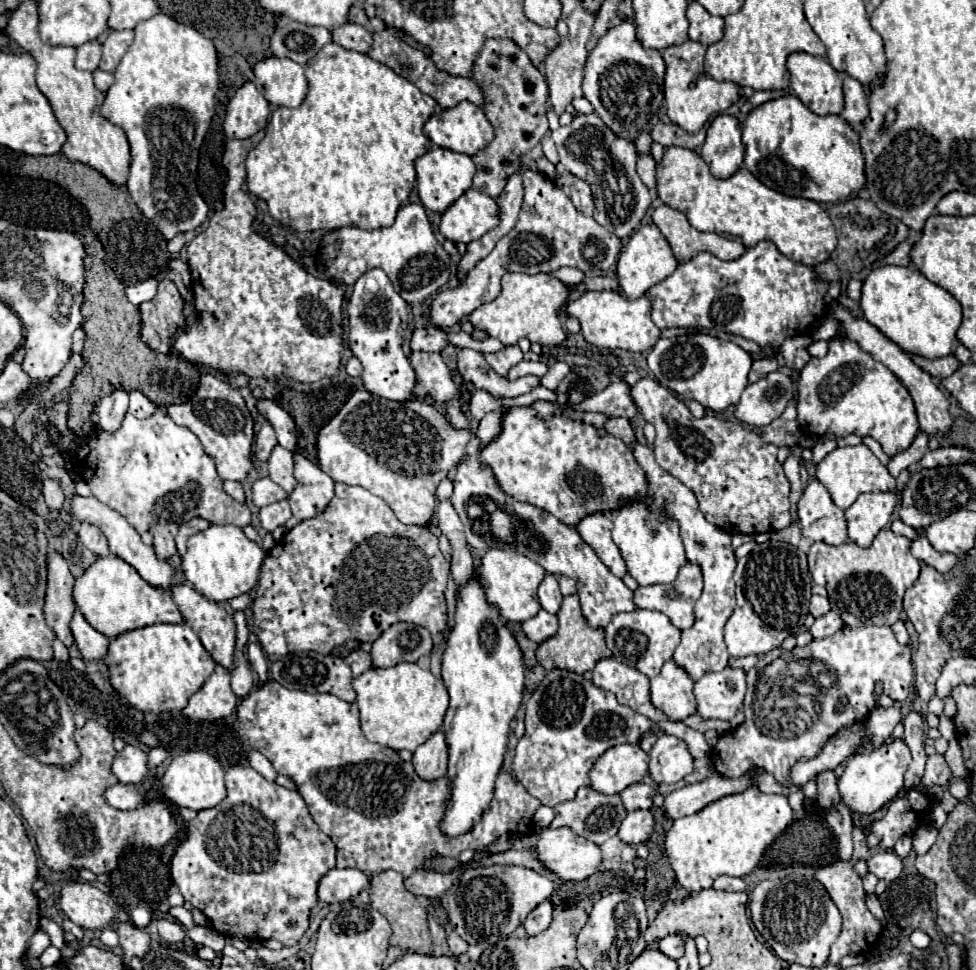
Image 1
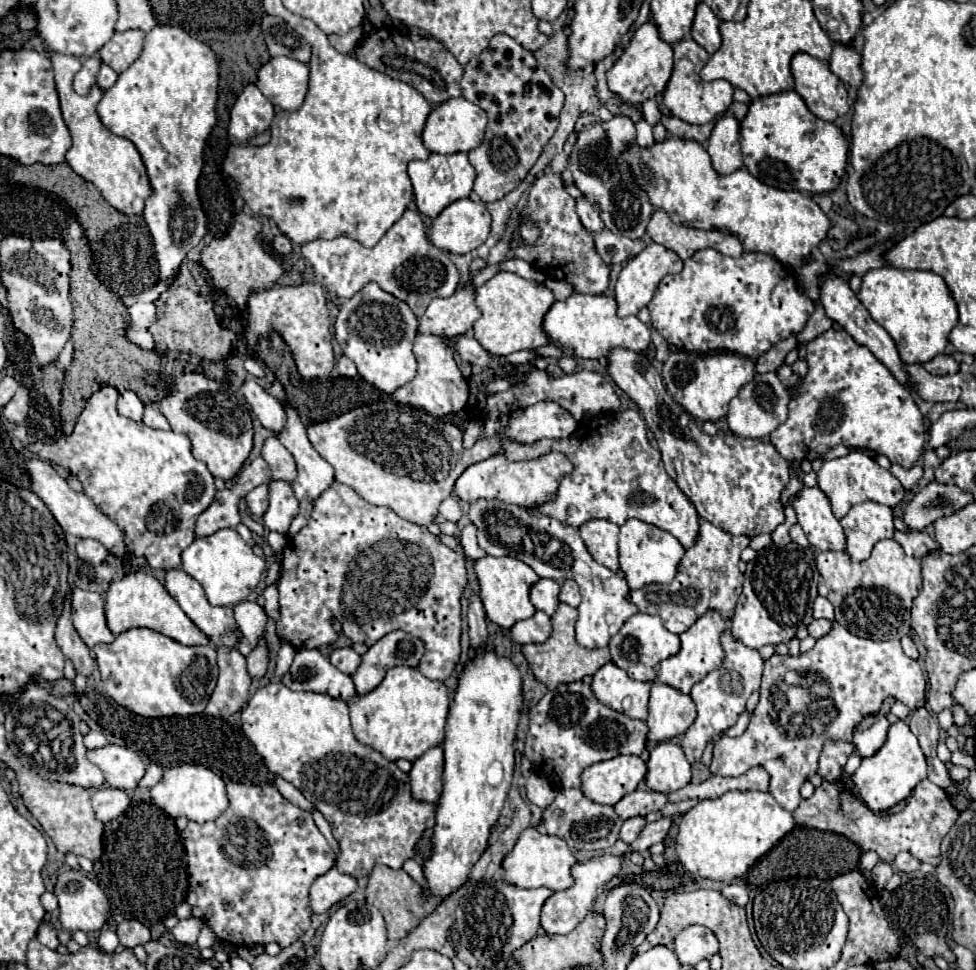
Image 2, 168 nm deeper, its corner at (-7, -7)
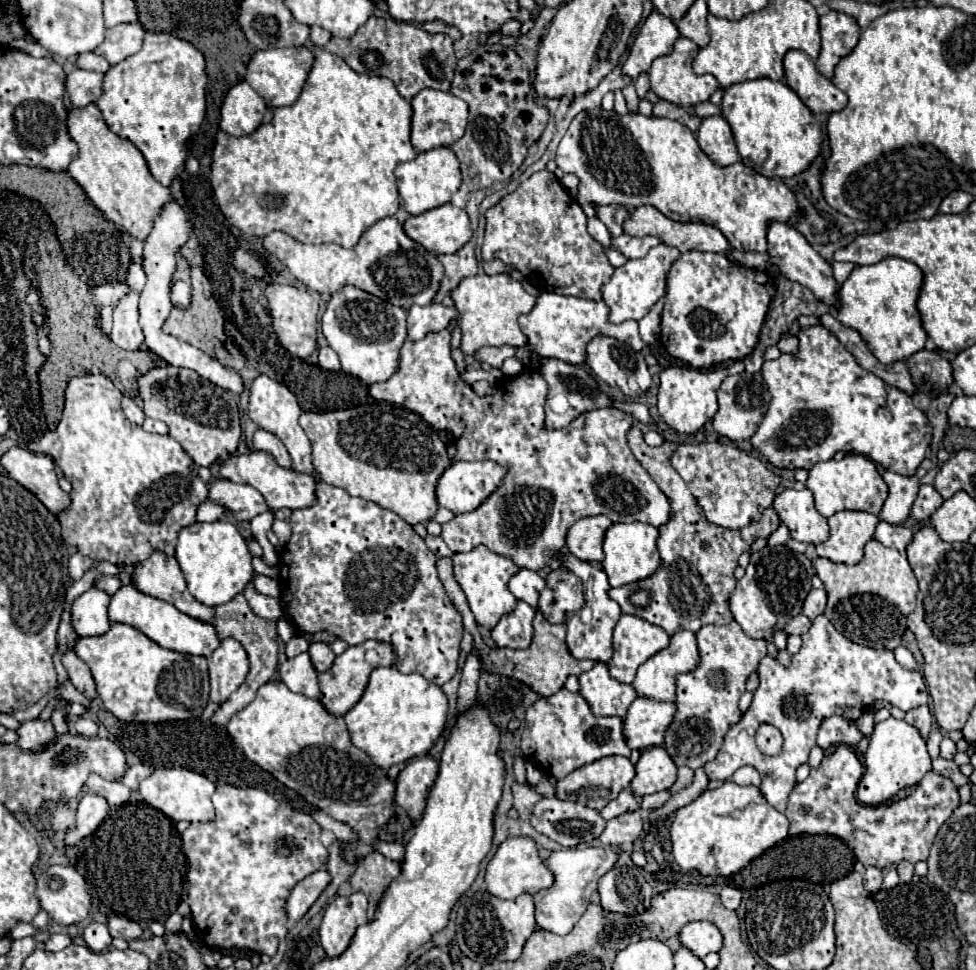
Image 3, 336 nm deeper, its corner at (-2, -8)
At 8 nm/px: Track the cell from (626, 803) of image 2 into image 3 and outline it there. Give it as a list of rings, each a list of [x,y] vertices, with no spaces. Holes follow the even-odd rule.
[[[626,788],[626,790],[620,792],[618,798],[610,800],[610,802],[600,810],[600,816],[602,816],[604,820],[612,820],[612,818],[616,818],[616,816],[620,816],[620,814],[624,814],[624,812],[634,812],[634,810],[638,810],[638,800],[634,798],[632,790]]]

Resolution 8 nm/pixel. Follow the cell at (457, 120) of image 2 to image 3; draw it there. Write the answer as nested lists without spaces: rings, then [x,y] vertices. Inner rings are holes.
[[[426,88],[418,92],[418,96],[410,100],[410,104],[412,104],[412,146],[418,152],[432,150],[438,146],[450,146],[458,138],[462,138],[468,124],[468,108],[464,100],[456,98],[450,92]]]

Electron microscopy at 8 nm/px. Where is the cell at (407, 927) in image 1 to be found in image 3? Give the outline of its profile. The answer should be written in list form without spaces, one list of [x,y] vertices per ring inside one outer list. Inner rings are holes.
[[[370,852],[350,876],[354,892],[364,892],[368,898],[368,918],[374,918],[376,906],[386,886],[400,874],[400,862],[384,858],[380,852]]]

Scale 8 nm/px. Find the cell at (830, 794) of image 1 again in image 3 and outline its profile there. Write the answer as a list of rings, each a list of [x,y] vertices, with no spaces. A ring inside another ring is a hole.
[[[830,716],[822,722],[818,730],[818,746],[820,748],[834,748],[838,744],[856,746],[862,740],[862,732],[854,720],[846,720],[842,716]]]

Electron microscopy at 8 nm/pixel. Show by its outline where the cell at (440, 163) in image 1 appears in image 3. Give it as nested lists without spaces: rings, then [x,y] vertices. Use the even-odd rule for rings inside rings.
[[[446,146],[420,152],[414,160],[398,164],[394,170],[394,176],[396,176],[396,184],[398,184],[400,198],[404,202],[404,208],[410,214],[422,214],[422,212],[442,206],[442,204],[448,204],[452,192],[456,192],[462,184],[458,158]]]

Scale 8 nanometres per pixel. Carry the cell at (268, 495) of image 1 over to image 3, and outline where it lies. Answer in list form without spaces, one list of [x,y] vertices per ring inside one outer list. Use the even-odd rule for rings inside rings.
[[[218,478],[208,484],[208,490],[210,500],[232,512],[238,522],[252,520],[254,516],[268,510],[268,504],[262,494],[246,484],[234,484],[226,478]]]

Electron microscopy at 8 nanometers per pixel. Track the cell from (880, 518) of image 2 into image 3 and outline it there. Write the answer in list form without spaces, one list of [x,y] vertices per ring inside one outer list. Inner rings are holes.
[[[836,512],[828,518],[830,538],[816,546],[820,558],[842,564],[858,564],[864,558],[864,546],[874,538],[878,516],[870,512]]]

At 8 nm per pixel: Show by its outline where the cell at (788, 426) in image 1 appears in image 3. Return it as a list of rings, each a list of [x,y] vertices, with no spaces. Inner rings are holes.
[[[786,332],[786,334],[782,334],[782,340],[778,340],[778,344],[776,344],[776,346],[780,348],[780,352],[794,354],[794,352],[798,350],[798,338],[796,338],[796,334]]]

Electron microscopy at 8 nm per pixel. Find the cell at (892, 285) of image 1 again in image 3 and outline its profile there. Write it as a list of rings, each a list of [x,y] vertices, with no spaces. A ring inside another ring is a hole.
[[[888,256],[872,266],[856,266],[836,294],[838,304],[834,316],[844,326],[860,332],[876,360],[884,364],[906,360],[914,352],[922,350],[928,338],[916,308],[920,288],[922,270],[908,260]]]

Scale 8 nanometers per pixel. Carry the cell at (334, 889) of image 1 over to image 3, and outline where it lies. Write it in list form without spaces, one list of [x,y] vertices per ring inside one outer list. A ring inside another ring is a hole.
[[[318,870],[310,876],[306,876],[304,880],[300,880],[292,888],[292,892],[286,900],[284,910],[286,910],[288,920],[298,922],[308,912],[308,908],[314,904],[314,900],[322,894],[322,890],[328,886],[328,882],[330,882],[330,874],[326,870]]]

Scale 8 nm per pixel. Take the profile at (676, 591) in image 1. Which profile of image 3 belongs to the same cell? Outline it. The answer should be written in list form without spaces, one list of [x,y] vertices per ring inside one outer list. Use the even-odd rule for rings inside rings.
[[[632,426],[630,432],[628,432],[628,444],[630,444],[630,450],[634,454],[634,458],[648,470],[648,474],[652,476],[652,480],[658,484],[658,488],[666,494],[666,498],[670,500],[670,520],[666,524],[662,524],[662,528],[658,528],[660,536],[658,536],[658,546],[660,546],[660,556],[662,556],[662,562],[660,562],[660,568],[658,572],[654,572],[654,576],[648,576],[644,580],[638,580],[634,584],[626,584],[622,588],[612,588],[608,594],[612,600],[616,600],[622,608],[622,614],[632,614],[632,616],[638,616],[642,620],[648,620],[660,628],[664,628],[670,636],[674,632],[680,632],[680,630],[700,630],[704,624],[730,624],[732,622],[732,616],[730,616],[730,608],[728,608],[728,600],[730,600],[730,594],[734,592],[736,588],[736,578],[734,578],[734,568],[738,566],[738,558],[742,552],[746,552],[750,548],[750,544],[758,538],[768,538],[780,524],[778,520],[778,514],[772,510],[772,508],[766,508],[766,512],[762,512],[762,516],[754,522],[754,524],[748,524],[746,528],[736,528],[736,530],[730,530],[730,528],[722,528],[722,526],[716,526],[716,524],[710,524],[702,512],[702,508],[698,506],[698,502],[694,500],[692,492],[688,490],[686,482],[678,476],[678,472],[672,468],[670,464],[670,456],[676,452],[676,444],[672,442],[664,442],[662,446],[658,448],[652,448],[644,442],[644,434],[638,426]],[[638,588],[648,588],[648,606],[644,608],[636,608],[634,604],[630,604],[630,594]]]

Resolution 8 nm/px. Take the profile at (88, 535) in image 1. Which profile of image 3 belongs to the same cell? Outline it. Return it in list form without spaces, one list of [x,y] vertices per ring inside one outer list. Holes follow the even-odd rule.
[[[80,552],[72,554],[70,556],[70,564],[68,564],[68,574],[74,578],[74,580],[80,580],[84,576],[86,570],[90,570],[94,566],[94,562],[86,556],[82,556]]]

